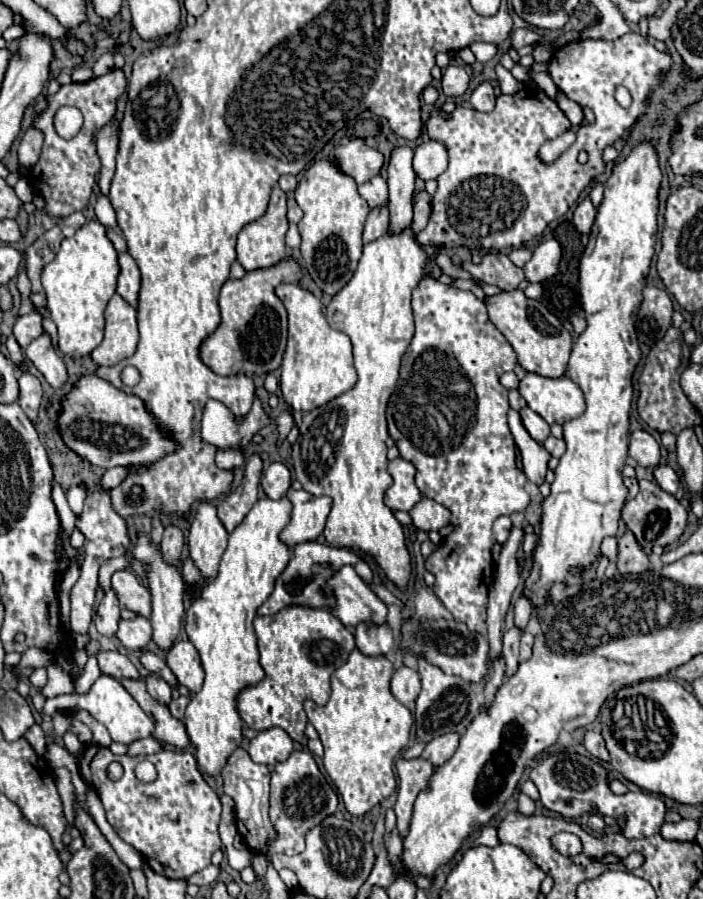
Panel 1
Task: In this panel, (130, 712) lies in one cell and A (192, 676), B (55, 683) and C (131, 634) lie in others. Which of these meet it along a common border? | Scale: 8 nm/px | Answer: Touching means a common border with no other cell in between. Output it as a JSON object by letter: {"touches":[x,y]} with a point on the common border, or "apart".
{"A":"apart","B":{"touches":[60,694]},"C":"apart"}

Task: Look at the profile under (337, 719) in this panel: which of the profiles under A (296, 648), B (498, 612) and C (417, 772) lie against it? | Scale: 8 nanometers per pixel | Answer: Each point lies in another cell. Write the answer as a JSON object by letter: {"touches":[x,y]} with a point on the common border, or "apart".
{"A":{"touches":[330,689]},"B":"apart","C":{"touches":[395,773]}}

